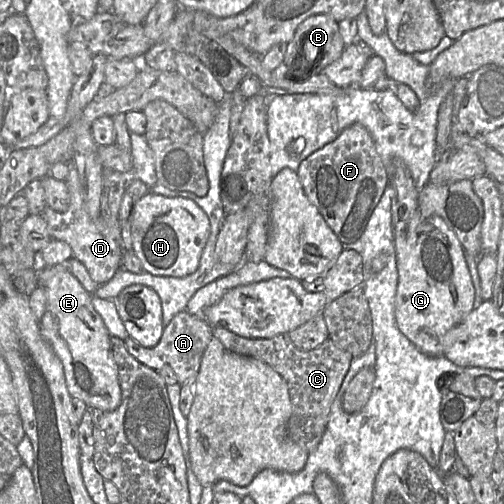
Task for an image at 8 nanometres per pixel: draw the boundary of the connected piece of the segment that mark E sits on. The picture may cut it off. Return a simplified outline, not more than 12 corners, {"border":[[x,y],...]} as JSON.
{"border":[[68,268],[43,285],[40,333],[71,397],[121,403],[111,334]]}

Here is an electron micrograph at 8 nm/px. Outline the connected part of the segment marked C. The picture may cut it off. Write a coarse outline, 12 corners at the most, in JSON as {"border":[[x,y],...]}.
{"border":[[213,333],[287,383],[287,435],[319,445],[353,356],[331,339],[309,351],[288,333]]}

